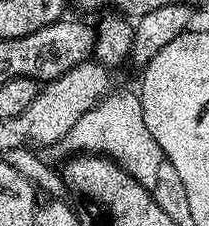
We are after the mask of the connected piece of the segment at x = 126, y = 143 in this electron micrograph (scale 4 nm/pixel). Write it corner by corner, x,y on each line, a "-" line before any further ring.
112,91
98,101
73,127
63,136
61,148
67,155
98,155
115,161
141,187
153,190
157,185
157,174
160,172
161,163
165,160
161,147
157,147
157,139
149,127
145,127
145,111
141,111
141,99
138,92
118,93

